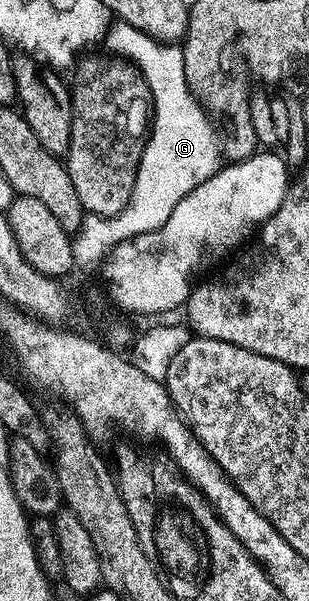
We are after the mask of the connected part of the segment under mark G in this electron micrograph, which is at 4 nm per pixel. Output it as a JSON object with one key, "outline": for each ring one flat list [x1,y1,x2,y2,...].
{"outline":[[120,19,114,20,114,22,114,25,110,24,108,26,103,41,113,41,112,54,116,49,125,49,125,55,126,53,133,53,133,58,137,57,135,64,137,68,149,69,149,75,145,78,145,82,149,84,150,81,153,81,153,84,149,86,153,96,151,102,151,128,147,134,141,161,137,165,137,178,135,179,135,187,131,191,131,202,134,206,141,205,144,201,169,201,170,206,177,205,192,189,199,187,211,175,211,168,209,169,210,118,207,116,201,102,193,96,189,89,189,81,183,71,184,57,181,54,181,49,173,53,173,50,177,48,177,45,173,43,163,43,161,48,157,49,162,42,156,41,154,37,150,37,145,41,148,35,139,30,133,33,136,27,131,23]]}

